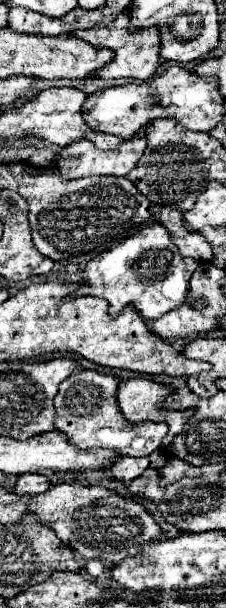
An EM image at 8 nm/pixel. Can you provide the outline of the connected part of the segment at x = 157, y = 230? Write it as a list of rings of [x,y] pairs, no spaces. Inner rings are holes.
[[[153,223],[121,241],[117,247],[99,253],[83,269],[85,285],[73,295],[93,295],[109,301],[109,313],[117,315],[125,305],[133,303],[145,319],[157,319],[167,311],[183,305],[189,279],[197,269],[197,261],[179,255],[167,227]]]

